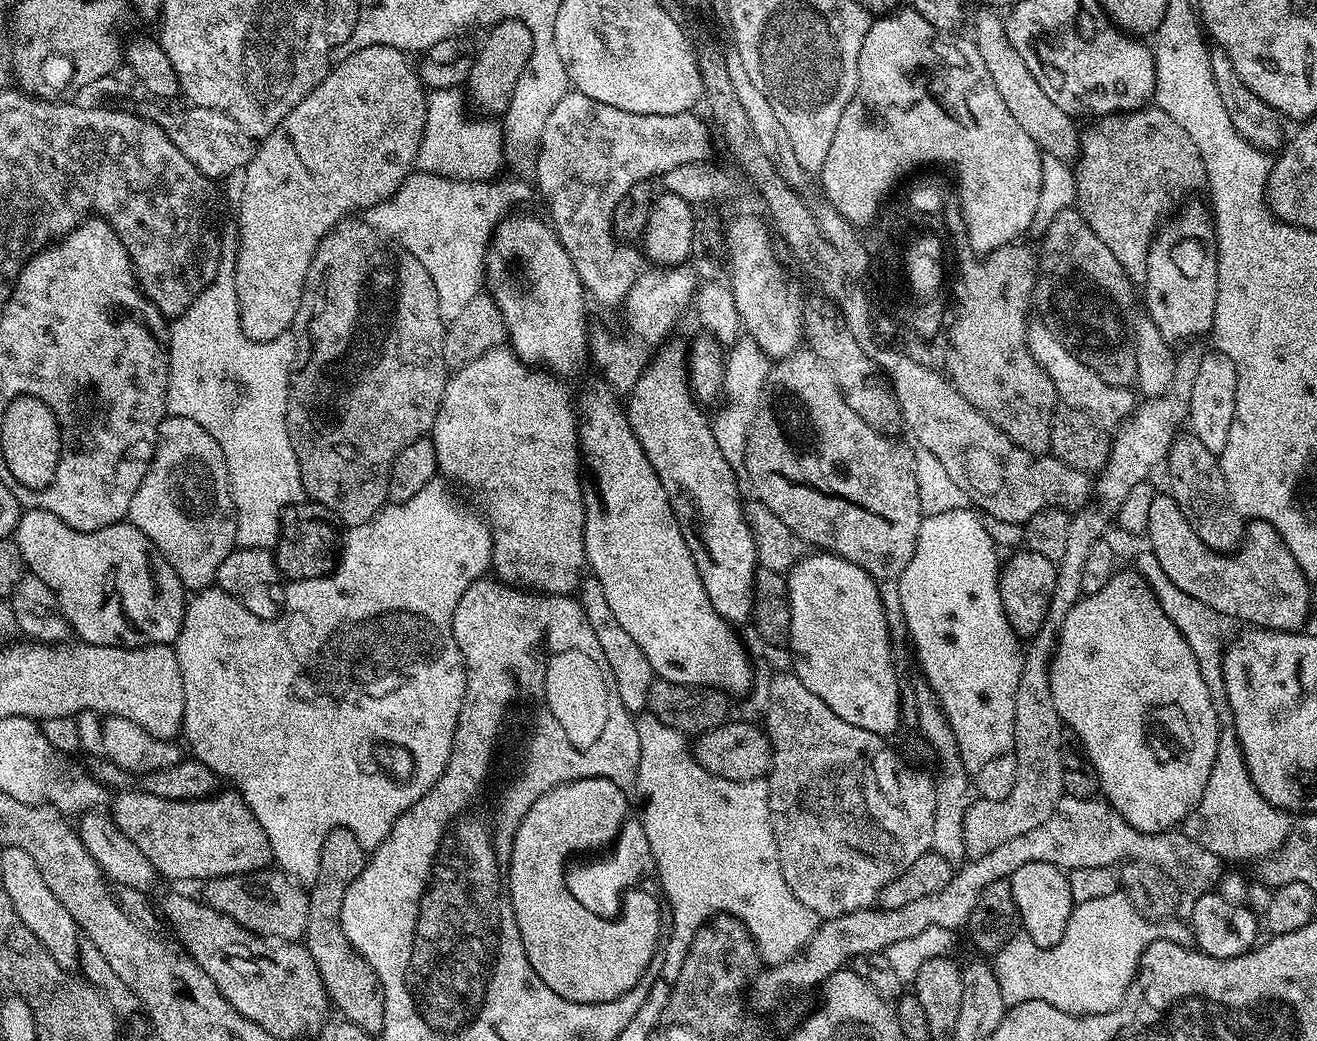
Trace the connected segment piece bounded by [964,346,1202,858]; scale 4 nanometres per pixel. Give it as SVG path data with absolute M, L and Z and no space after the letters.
M1188 346L1184 353L1176 356L1176 377L1172 388L1164 396L1145 399L1136 411L1120 425L1111 437L1108 449L1108 461L1100 469L1094 480L1094 499L1079 509L1068 521L1066 551L1056 564L1054 578L1054 594L1050 598L1050 606L1046 614L1046 622L1040 631L1031 637L1024 654L1022 678L1018 678L1018 694L1014 698L1014 742L1012 747L1018 762L1018 774L1014 778L1014 790L1001 800L985 800L976 798L971 801L964 815L965 825L969 827L964 833L965 850L969 857L990 854L994 846L1002 846L1002 842L1010 842L1010 838L1018 838L1018 834L1026 834L1026 830L1034 830L1034 826L1042 826L1050 814L1058 806L1064 795L1062 782L1062 725L1058 710L1054 710L1054 694L1050 694L1050 674L1048 665L1052 663L1052 654L1056 650L1056 641L1060 627L1066 622L1066 614L1074 610L1074 606L1084 596L1082 590L1082 569L1086 557L1094 542L1105 535L1108 523L1115 521L1120 515L1120 504L1126 502L1130 490L1134 490L1145 479L1147 472L1163 465L1168 458L1168 451L1178 435L1180 423L1188 419L1188 403L1191 386L1198 371L1202 355L1201 349Z

